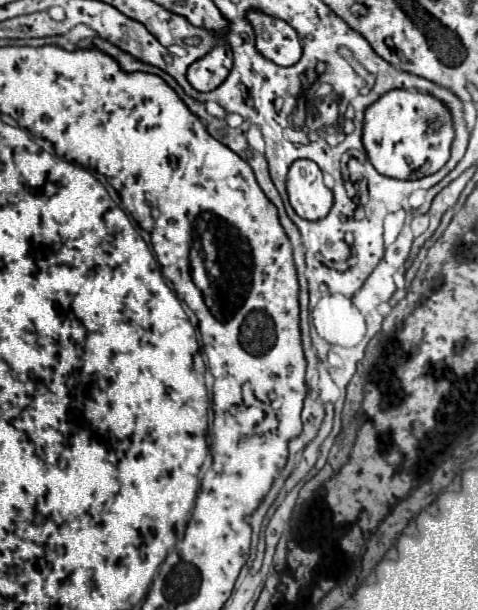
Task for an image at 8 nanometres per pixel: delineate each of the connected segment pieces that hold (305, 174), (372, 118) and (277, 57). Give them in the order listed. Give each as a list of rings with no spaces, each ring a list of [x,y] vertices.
[[[295,160],[287,176],[287,192],[293,210],[305,220],[321,220],[333,206],[333,190],[325,186],[323,172],[313,160]]]
[[[389,90],[387,94],[383,94],[375,104],[367,108],[363,134],[365,150],[369,154],[369,160],[375,160],[377,172],[397,180],[419,180],[441,170],[451,156],[451,144],[455,140],[453,116],[449,108],[435,96],[421,94],[419,90]]]
[[[249,10],[247,20],[257,36],[257,50],[277,66],[293,66],[301,58],[297,32],[283,20],[267,16],[259,10]]]

